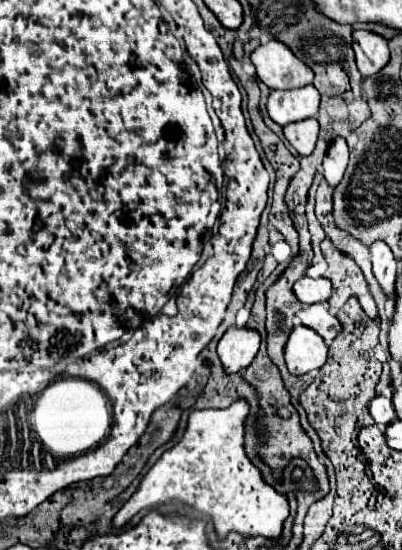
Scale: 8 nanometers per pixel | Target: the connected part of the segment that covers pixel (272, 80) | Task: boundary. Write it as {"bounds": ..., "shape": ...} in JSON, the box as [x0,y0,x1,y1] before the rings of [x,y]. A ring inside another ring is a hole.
{"bounds":[250,40,314,90],"shape":[[[270,40],[258,46],[250,58],[258,78],[272,90],[302,88],[314,80],[314,72],[282,42]]]}

